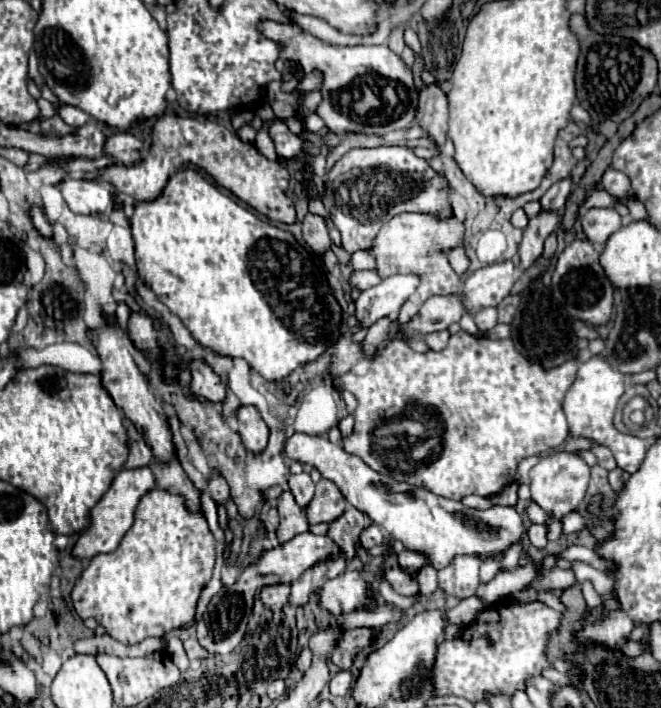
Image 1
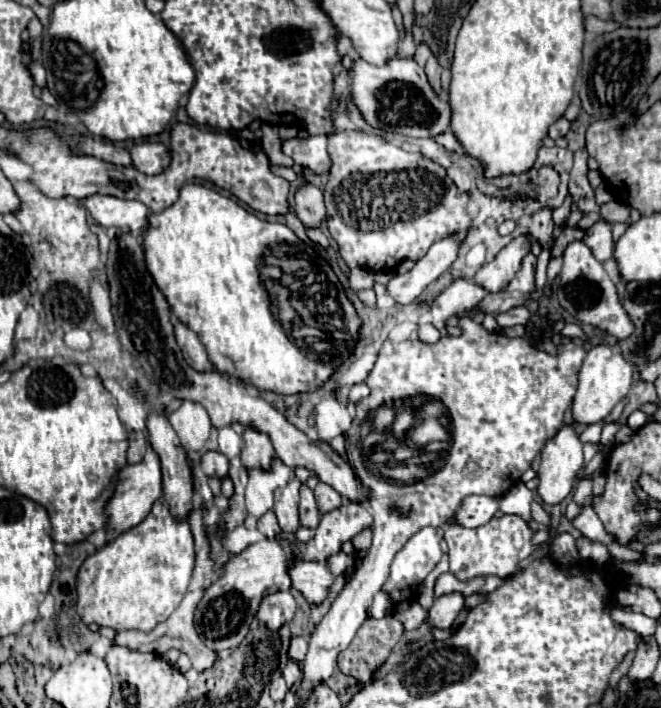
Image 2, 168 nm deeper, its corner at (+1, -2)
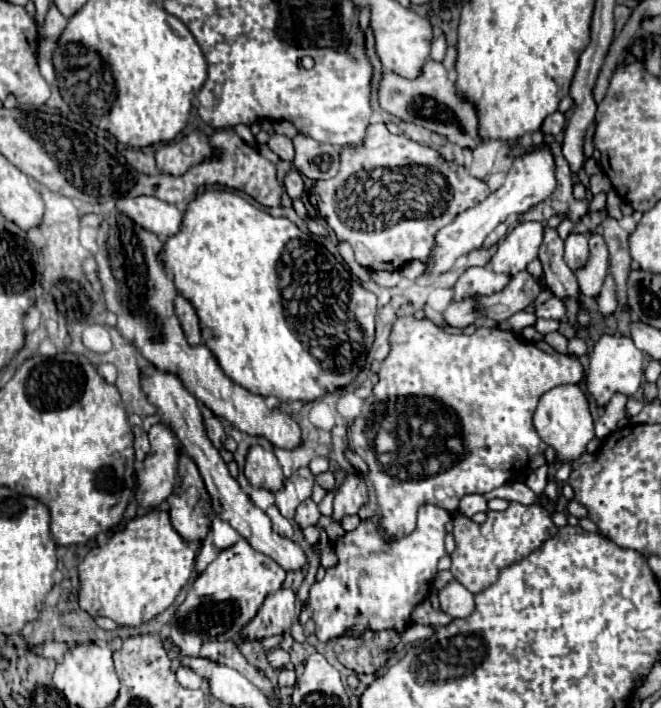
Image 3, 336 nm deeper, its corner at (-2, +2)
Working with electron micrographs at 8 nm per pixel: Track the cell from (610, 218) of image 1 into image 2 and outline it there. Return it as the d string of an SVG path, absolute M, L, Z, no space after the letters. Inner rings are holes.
M595 222L587 232L583 242L591 248L593 256L599 262L605 262L613 256L613 238L611 238L611 224Z

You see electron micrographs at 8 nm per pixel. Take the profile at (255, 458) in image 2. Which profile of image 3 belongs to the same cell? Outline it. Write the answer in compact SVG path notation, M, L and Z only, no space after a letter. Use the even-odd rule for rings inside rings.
M260 444L250 446L244 466L244 476L252 486L262 486L268 490L280 490L284 476L282 468L278 464L278 458L270 448L264 448Z

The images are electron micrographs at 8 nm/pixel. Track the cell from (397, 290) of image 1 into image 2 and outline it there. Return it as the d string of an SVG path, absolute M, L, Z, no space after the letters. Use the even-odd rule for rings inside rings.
M453 234L445 236L429 248L429 252L415 262L415 266L405 274L395 274L389 284L387 292L399 304L411 304L431 282L435 282L449 266L457 260L461 240L455 240Z

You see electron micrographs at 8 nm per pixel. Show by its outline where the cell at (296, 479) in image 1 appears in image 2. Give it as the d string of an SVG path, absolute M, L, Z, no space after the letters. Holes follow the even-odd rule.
M305 484L301 486L299 518L301 518L301 526L305 526L305 528L317 528L317 524L319 524L319 520L321 520L321 512L319 512L319 508L317 508L313 490L309 490Z

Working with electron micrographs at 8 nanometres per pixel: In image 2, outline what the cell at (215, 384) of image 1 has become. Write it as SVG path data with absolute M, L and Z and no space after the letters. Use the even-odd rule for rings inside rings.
M175 322L175 338L177 338L177 344L179 344L179 348L191 368L195 368L199 372L207 372L213 368L203 344L199 342L197 334L187 324Z

